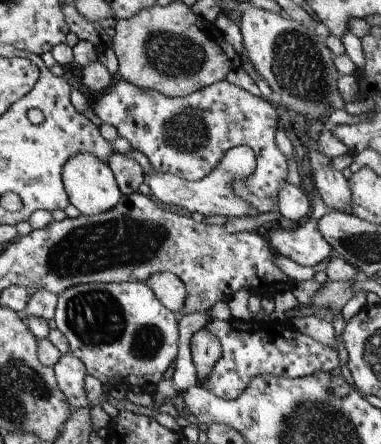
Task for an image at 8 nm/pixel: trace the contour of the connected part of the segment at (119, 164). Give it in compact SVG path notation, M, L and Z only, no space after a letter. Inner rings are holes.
M112 150L108 158L108 165L114 172L118 187L123 195L137 192L139 186L143 184L143 169L137 160L129 156L129 152L119 153Z

